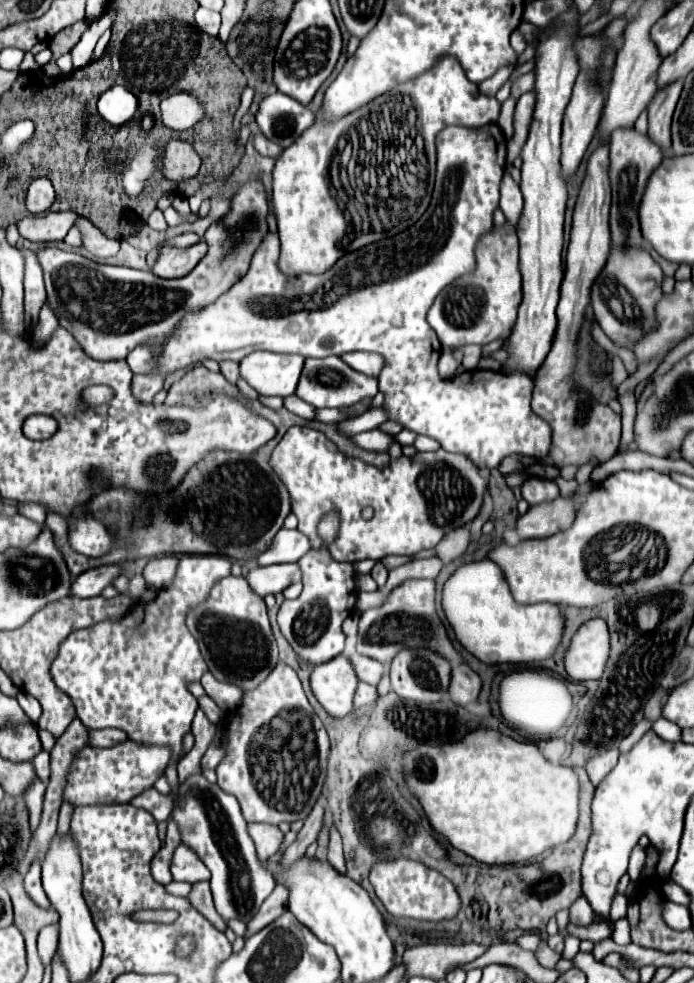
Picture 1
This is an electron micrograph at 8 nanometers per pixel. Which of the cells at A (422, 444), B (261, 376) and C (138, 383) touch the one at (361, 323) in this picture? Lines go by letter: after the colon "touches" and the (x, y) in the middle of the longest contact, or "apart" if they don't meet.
A: touches (431, 437)
B: touches (274, 352)
C: touches (150, 374)

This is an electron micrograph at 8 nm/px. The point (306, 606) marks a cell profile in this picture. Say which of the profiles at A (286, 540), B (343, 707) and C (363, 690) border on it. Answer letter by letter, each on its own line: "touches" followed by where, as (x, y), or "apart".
A: touches (303, 555)
B: touches (330, 659)
C: apart

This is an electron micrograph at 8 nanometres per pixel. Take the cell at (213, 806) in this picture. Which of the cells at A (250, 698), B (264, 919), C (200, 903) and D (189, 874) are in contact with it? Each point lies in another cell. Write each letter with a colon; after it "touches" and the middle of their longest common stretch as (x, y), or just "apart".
A: touches (237, 801)
B: touches (261, 904)
C: touches (214, 903)
D: touches (195, 854)

